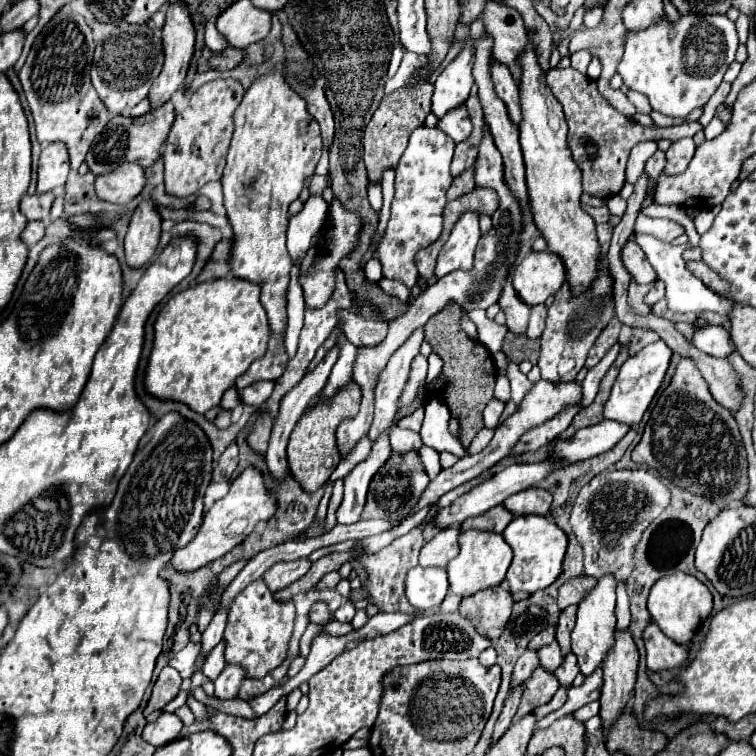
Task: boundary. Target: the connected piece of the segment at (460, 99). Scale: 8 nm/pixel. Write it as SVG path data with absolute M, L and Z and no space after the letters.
M468 43L454 61L450 61L444 71L438 75L434 87L434 97L432 97L432 113L436 117L442 117L448 109L462 105L470 89L474 85L472 77L472 65L474 65L474 45Z

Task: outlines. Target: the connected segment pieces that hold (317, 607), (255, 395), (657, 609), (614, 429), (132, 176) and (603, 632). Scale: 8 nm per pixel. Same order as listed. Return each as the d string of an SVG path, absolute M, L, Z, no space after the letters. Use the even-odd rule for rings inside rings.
M316 603L310 613L312 624L326 625L331 621L331 615L325 603Z
M260 381L260 383L254 383L252 387L242 389L242 393L240 393L242 403L246 403L246 405L254 405L254 407L260 407L260 405L266 403L268 397L272 395L274 385L276 385L276 381Z
M672 573L664 579L658 579L648 597L648 611L652 621L660 625L662 633L668 635L678 645L688 645L698 629L698 625L710 615L712 611L712 593L708 587L688 573Z
M604 419L596 425L576 431L574 437L558 443L554 447L552 459L564 461L564 463L578 463L578 461L590 459L594 455L600 455L612 449L628 433L628 429L630 425L626 423Z
M120 163L114 171L96 177L96 195L102 201L124 205L144 189L144 171L136 163Z
M604 575L598 579L598 583L582 597L578 605L578 621L572 631L572 651L578 657L580 671L584 675L590 675L600 663L604 661L604 651L608 651L608 643L612 643L612 631L616 627L616 615L614 615L614 605L616 605L616 579L614 575Z

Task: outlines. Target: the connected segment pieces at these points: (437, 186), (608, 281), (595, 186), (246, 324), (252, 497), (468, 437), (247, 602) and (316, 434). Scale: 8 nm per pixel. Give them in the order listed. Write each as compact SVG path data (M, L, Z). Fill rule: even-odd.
M416 127L410 135L408 147L400 157L396 167L396 193L392 199L390 219L386 227L386 235L374 255L382 263L382 273L386 279L398 279L408 289L416 285L418 269L414 265L414 255L434 243L442 231L442 211L446 205L446 191L452 183L450 161L454 155L456 143L448 139L436 127Z
M600 259L598 275L592 281L592 287L588 287L580 295L574 295L566 281L554 295L554 303L548 307L546 329L542 333L542 351L538 361L538 367L542 369L542 379L572 381L584 367L588 351L592 349L592 345L596 343L596 339L600 337L600 333L606 329L614 315L616 315L614 279L604 259Z
M574 67L568 69L550 69L548 83L554 93L554 97L562 103L564 115L568 121L568 147L572 151L572 157L576 165L580 165L582 171L582 187L584 193L600 199L610 199L616 195L624 181L626 181L626 161L630 149L644 139L660 139L666 137L670 141L676 141L680 137L692 137L696 131L702 129L700 123L684 123L676 127L642 127L640 123L624 117L618 113L598 91L596 81L578 73Z
M232 277L232 279L204 281L194 287L188 287L186 291L176 293L162 307L154 323L154 347L152 347L148 367L146 367L146 377L144 377L146 391L158 399L182 401L198 413L206 413L208 409L220 405L224 391L234 387L236 379L256 359L264 357L268 349L272 329L268 323L266 309L260 303L260 289L262 289L260 283Z
M246 467L234 481L226 497L216 501L210 511L204 515L202 527L198 535L184 547L178 549L172 557L172 565L178 571L192 571L204 567L206 563L226 555L232 547L244 541L244 537L254 529L254 525L262 519L270 519L276 513L276 497L264 485L264 475L256 467Z
M450 301L442 311L438 311L436 315L432 315L432 319L428 319L428 323L424 325L424 333L426 333L424 339L444 359L442 375L446 377L446 387L442 389L442 397L444 397L448 409L460 417L462 445L470 447L476 433L480 429L484 429L484 421L482 421L480 411L484 411L486 403L494 395L496 377L494 377L492 355L480 341L468 339L464 335L464 331L460 331L460 305L456 305L454 301ZM470 409L476 411L476 413L470 413Z
M262 579L250 583L238 599L232 603L228 623L224 631L226 661L246 667L248 677L264 677L272 667L278 667L288 651L288 639L292 637L294 603L278 603Z
M352 381L342 391L338 391L334 397L322 397L296 423L290 435L290 443L288 443L288 463L290 463L292 475L300 479L300 485L306 491L316 491L322 483L326 483L332 471L336 469L336 465L340 463L340 451L336 445L336 427L342 419L356 415L358 403L360 403L360 387L356 381Z

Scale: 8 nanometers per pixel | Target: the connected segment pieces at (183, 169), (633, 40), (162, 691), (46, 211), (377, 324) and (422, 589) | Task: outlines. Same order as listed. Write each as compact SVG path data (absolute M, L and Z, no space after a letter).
M216 79L194 91L188 107L176 115L162 155L166 167L164 183L170 195L186 197L208 181L220 179L232 139L232 111L238 107L242 95L244 87L236 79Z
M680 13L676 23L670 23L668 17L660 19L660 23L652 23L642 31L626 31L624 37L624 57L618 65L618 73L624 79L624 85L644 93L650 99L654 111L668 117L686 117L692 109L708 103L712 93L722 83L722 77L728 65L734 61L734 53L738 47L738 33L734 23L726 15L700 15L700 13Z
M166 665L154 683L152 697L144 709L144 715L150 715L154 709L162 709L166 703L170 703L178 695L180 685L182 685L180 673L174 667Z
M42 193L42 195L24 195L22 203L20 203L20 211L26 215L28 221L40 219L40 221L48 221L50 215L50 207L54 201L54 193Z
M340 309L338 315L344 325L344 333L348 341L354 345L376 345L386 335L386 323L382 321L360 319L350 309Z
M414 567L406 577L406 597L408 601L424 611L436 609L448 591L446 569L424 569Z

